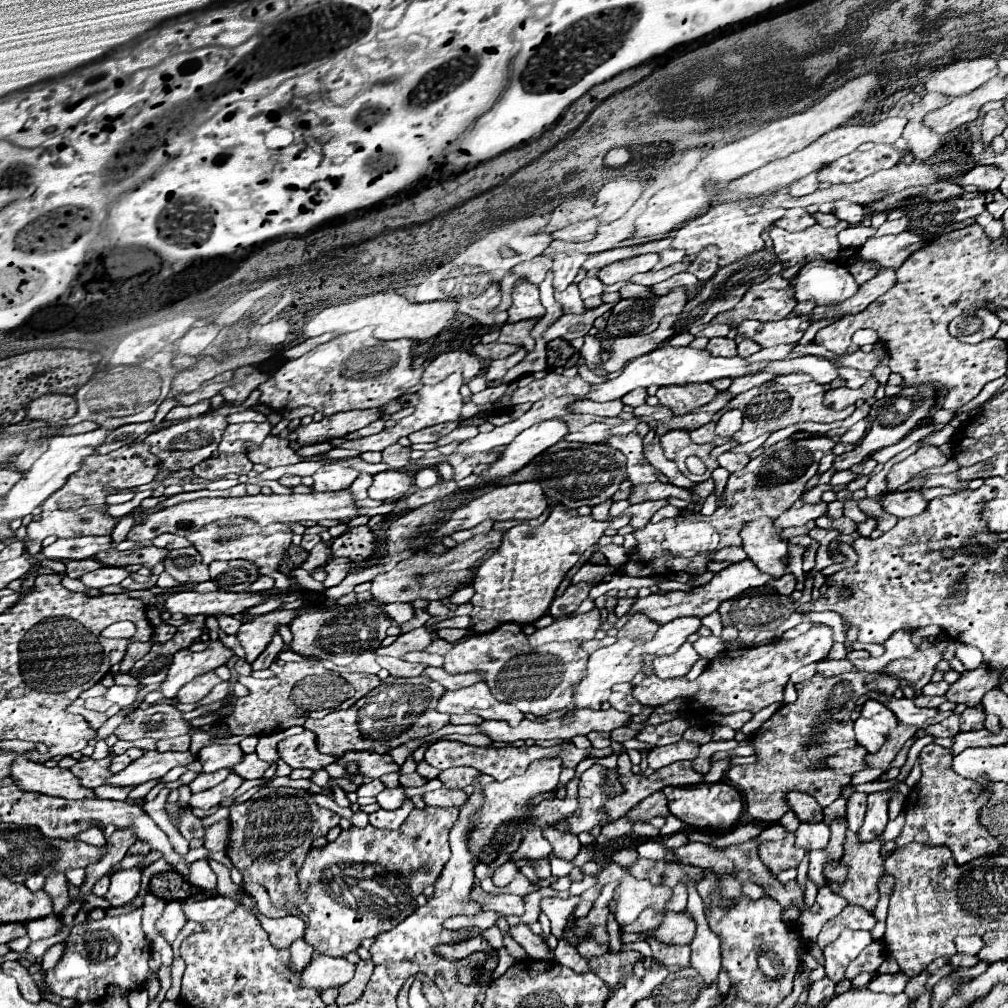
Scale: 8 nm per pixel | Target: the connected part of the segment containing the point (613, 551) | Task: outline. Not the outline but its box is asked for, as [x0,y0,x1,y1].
[597,544,629,568]

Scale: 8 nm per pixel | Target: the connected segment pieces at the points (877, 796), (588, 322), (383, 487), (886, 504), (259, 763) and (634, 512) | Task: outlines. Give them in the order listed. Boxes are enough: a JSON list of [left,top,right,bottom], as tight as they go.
[[857,790,891,842],[545,304,615,340],[369,470,413,500],[881,492,927,518],[233,754,269,780],[627,500,659,530]]

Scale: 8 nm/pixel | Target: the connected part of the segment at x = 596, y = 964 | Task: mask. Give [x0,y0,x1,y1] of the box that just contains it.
[589,952,643,988]

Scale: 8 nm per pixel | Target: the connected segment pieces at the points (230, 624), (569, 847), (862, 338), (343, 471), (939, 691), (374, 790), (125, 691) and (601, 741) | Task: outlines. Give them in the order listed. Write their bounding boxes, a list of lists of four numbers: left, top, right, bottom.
[[215,614,241,634],[543,826,581,860],[853,330,877,346],[313,464,359,491],[923,682,949,696],[357,780,385,796],[105,686,137,706],[587,732,611,748]]

